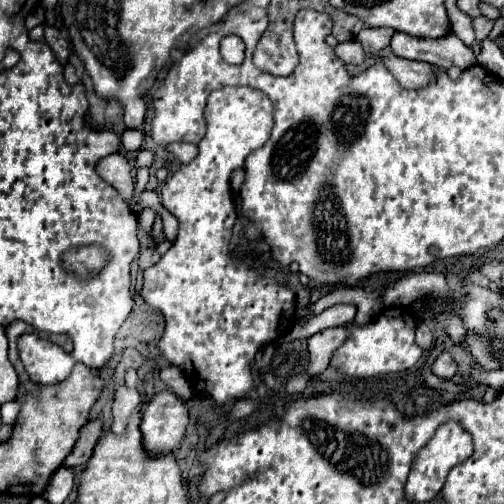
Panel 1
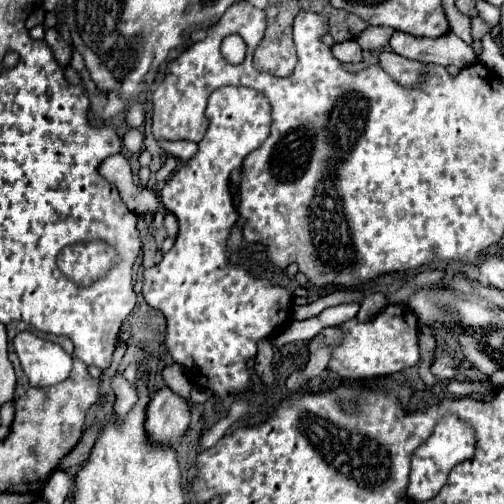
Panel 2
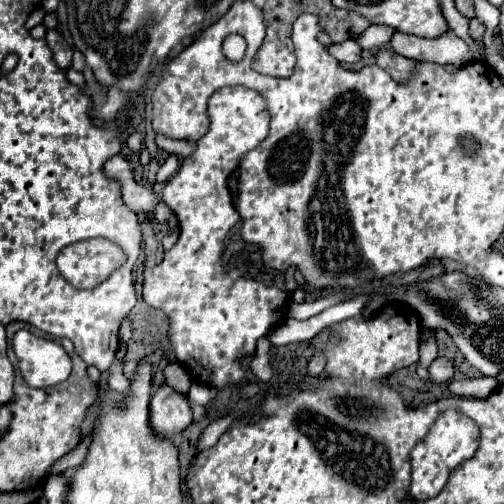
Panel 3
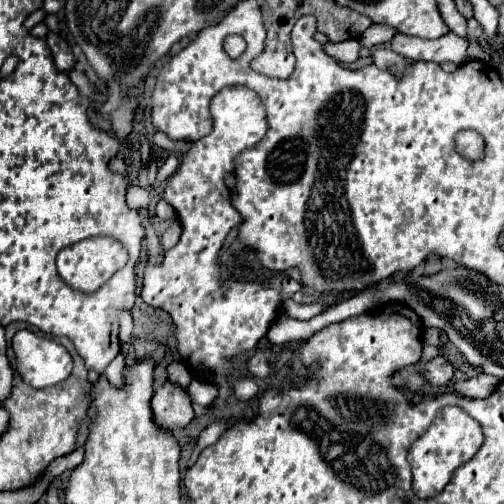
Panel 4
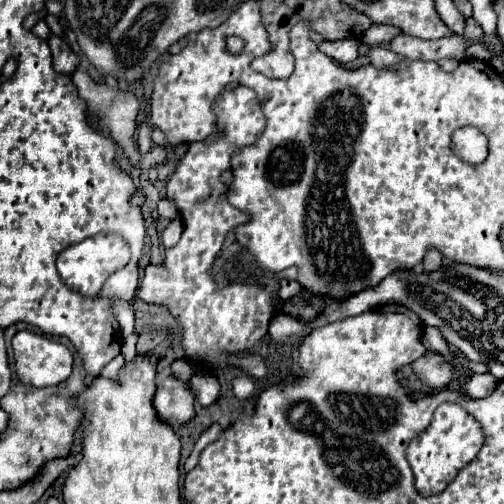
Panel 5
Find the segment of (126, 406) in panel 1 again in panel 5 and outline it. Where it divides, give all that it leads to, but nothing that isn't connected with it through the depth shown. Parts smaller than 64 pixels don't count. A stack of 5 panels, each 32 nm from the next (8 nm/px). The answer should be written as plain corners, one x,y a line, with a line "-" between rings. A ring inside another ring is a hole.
116,356
114,360
110,360
110,362
102,368
100,374
104,374
106,378
116,378
116,374
120,372
122,366
124,366
124,356

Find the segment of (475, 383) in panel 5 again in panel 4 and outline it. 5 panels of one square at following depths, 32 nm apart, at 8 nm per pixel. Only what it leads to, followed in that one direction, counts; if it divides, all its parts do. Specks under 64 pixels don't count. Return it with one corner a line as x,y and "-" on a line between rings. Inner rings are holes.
480,373
470,379
464,380
464,382
456,382
454,390
462,396
470,396
470,398
484,399
490,396
496,389
500,380
498,378

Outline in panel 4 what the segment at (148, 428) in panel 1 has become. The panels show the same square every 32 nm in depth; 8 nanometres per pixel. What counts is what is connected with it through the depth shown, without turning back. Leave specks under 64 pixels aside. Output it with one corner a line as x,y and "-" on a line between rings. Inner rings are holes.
164,380
156,388
152,398
152,410
154,410
156,424
168,430
184,428
194,418
192,400
188,392
170,380

